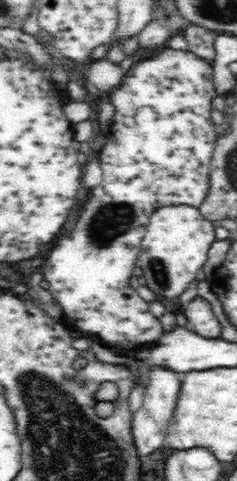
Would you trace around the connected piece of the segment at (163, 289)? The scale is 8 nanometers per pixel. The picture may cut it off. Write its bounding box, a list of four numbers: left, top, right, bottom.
[137,204,216,298]

